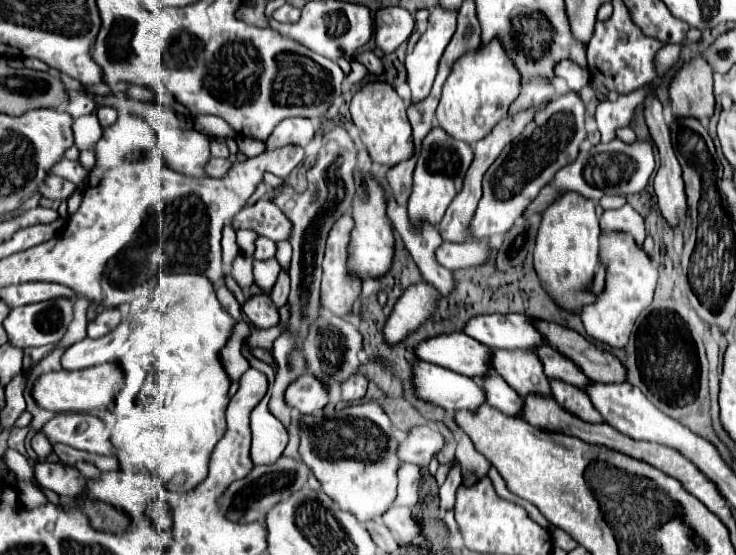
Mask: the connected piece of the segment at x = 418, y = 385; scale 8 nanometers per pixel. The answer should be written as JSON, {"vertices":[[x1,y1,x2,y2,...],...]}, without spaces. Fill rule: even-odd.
{"vertices":[[416,360,412,364,412,386,418,400,442,406,448,412,474,412,484,404,484,392,472,378,428,362]]}

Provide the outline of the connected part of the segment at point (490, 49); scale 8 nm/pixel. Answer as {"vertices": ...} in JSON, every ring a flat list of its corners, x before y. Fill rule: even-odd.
{"vertices":[[492,40,490,44,460,56,442,88,442,98,436,110,438,124,452,138,474,146,508,114,510,104,520,94,520,82,522,76,516,72,516,64,508,58,500,40]]}

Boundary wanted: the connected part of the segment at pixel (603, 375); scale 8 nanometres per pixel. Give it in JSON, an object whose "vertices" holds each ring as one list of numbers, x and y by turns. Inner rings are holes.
{"vertices":[[532,320,532,324,544,336,546,344,554,346,562,356,572,360,588,376,588,380,602,384,618,384,626,380,626,370,620,360,590,344,578,332,546,320]]}

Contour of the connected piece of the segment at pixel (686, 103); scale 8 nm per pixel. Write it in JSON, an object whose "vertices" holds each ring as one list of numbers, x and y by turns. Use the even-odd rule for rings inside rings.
{"vertices":[[702,56,684,62,672,76,668,94,674,116,694,116,698,120,710,118,714,114,710,64]]}

